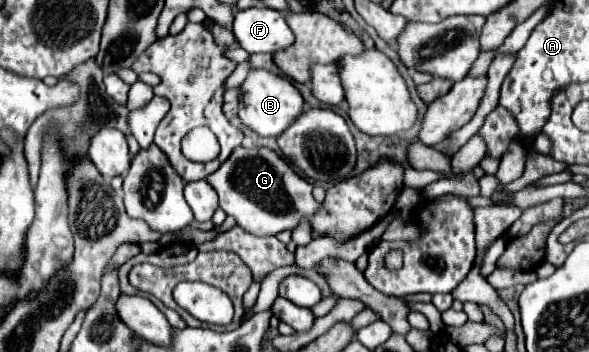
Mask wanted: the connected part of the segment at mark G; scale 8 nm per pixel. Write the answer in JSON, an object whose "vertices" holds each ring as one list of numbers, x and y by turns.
{"vertices":[[238,146,230,154,230,158,216,172,212,172,206,180,218,192,220,208,228,216,232,216,236,220,236,224,240,224,244,230,248,230,256,236,270,236,270,234,278,234,282,230,294,230,302,220,306,220,308,226,310,226,312,238,322,238,322,234,312,228,312,218,314,218,316,210,320,210,320,206,322,206,312,196,312,184,306,182,304,178,300,178,274,150,270,150,270,148,252,148,252,150,248,150,248,148]]}

